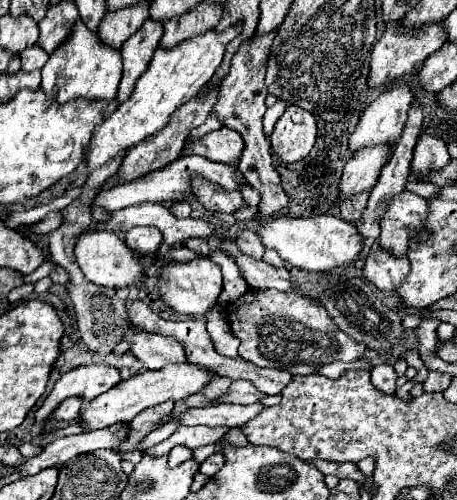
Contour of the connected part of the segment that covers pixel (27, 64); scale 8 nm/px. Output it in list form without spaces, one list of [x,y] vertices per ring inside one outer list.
[[[37,45],[25,49],[19,57],[21,57],[23,71],[35,71],[35,69],[41,69],[41,67],[47,63],[47,59],[49,59],[49,55],[47,55],[41,47],[37,47]]]

